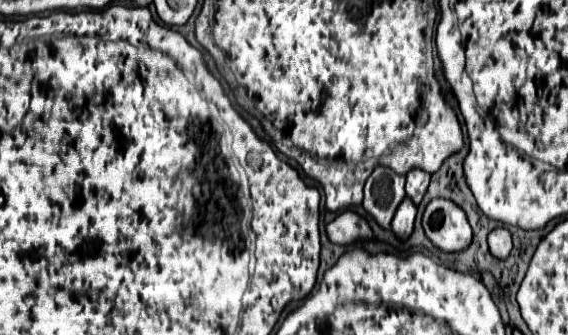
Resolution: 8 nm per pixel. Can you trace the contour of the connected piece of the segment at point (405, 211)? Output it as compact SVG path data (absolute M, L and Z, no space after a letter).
M405 197L405 199L401 201L401 205L399 205L399 209L397 209L393 221L391 221L391 229L393 229L393 233L395 233L399 239L407 239L407 237L411 235L411 231L413 231L413 221L415 221L415 213L417 213L415 203L413 203L409 197Z

